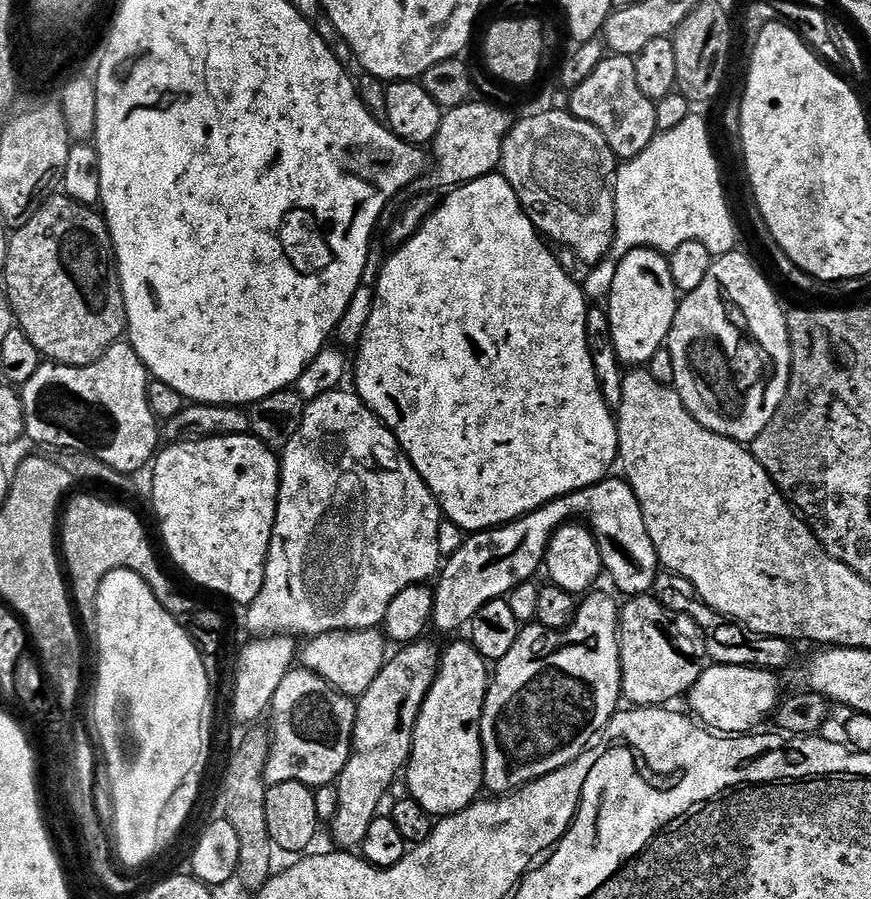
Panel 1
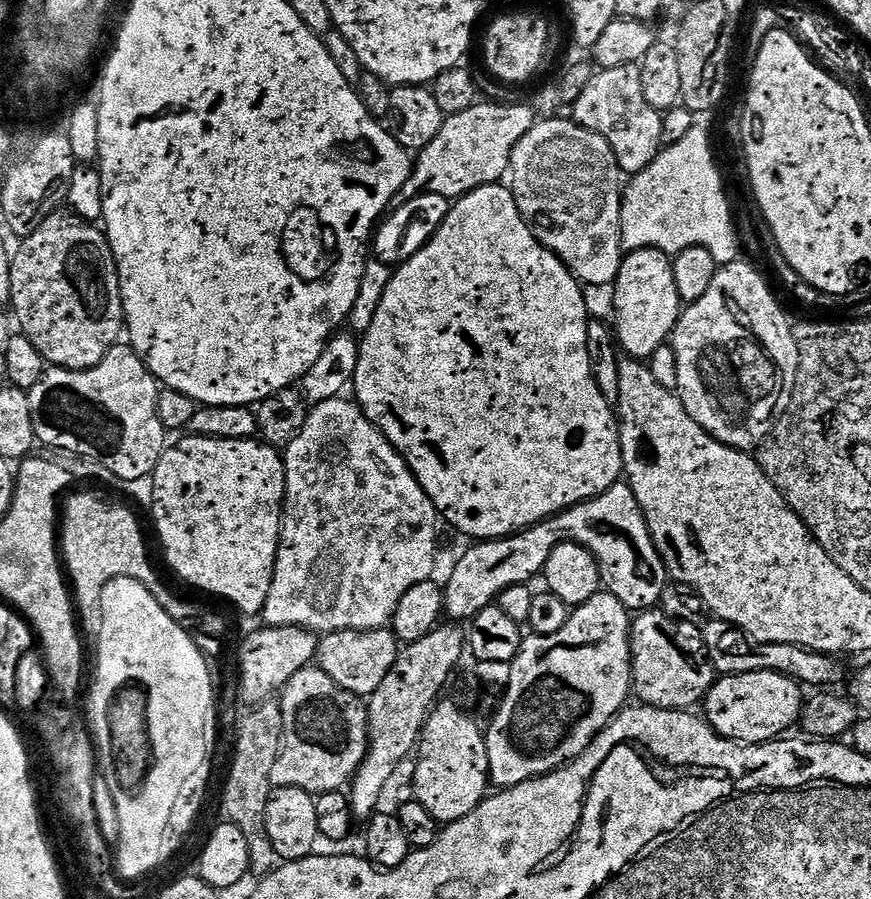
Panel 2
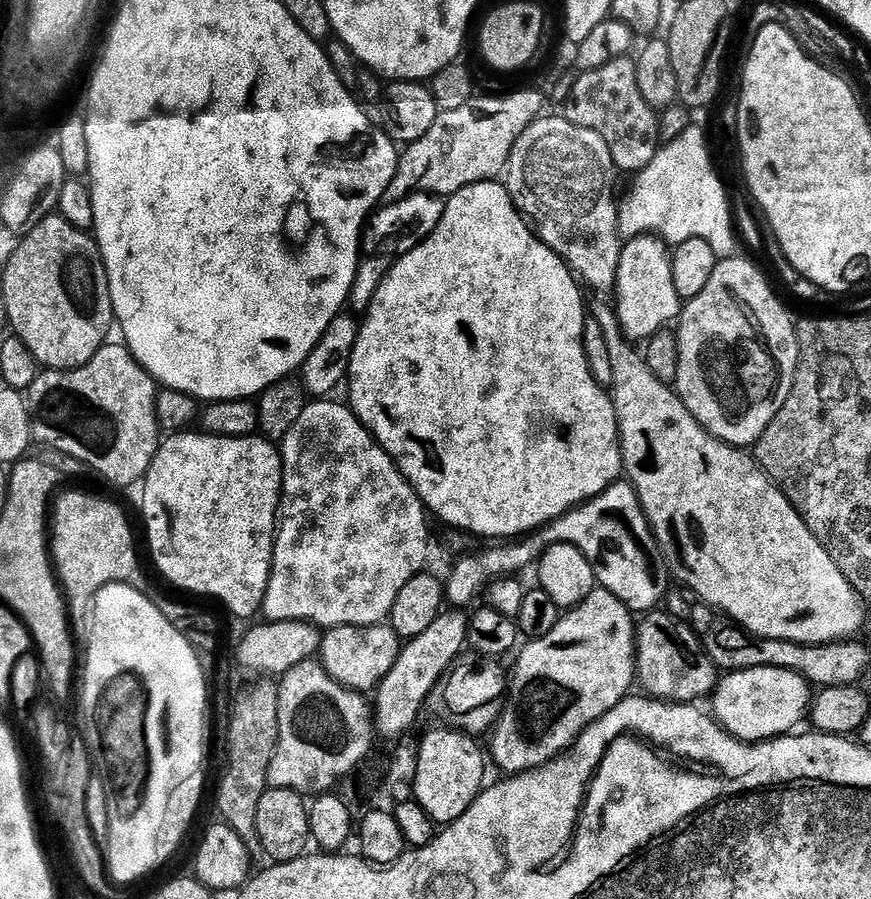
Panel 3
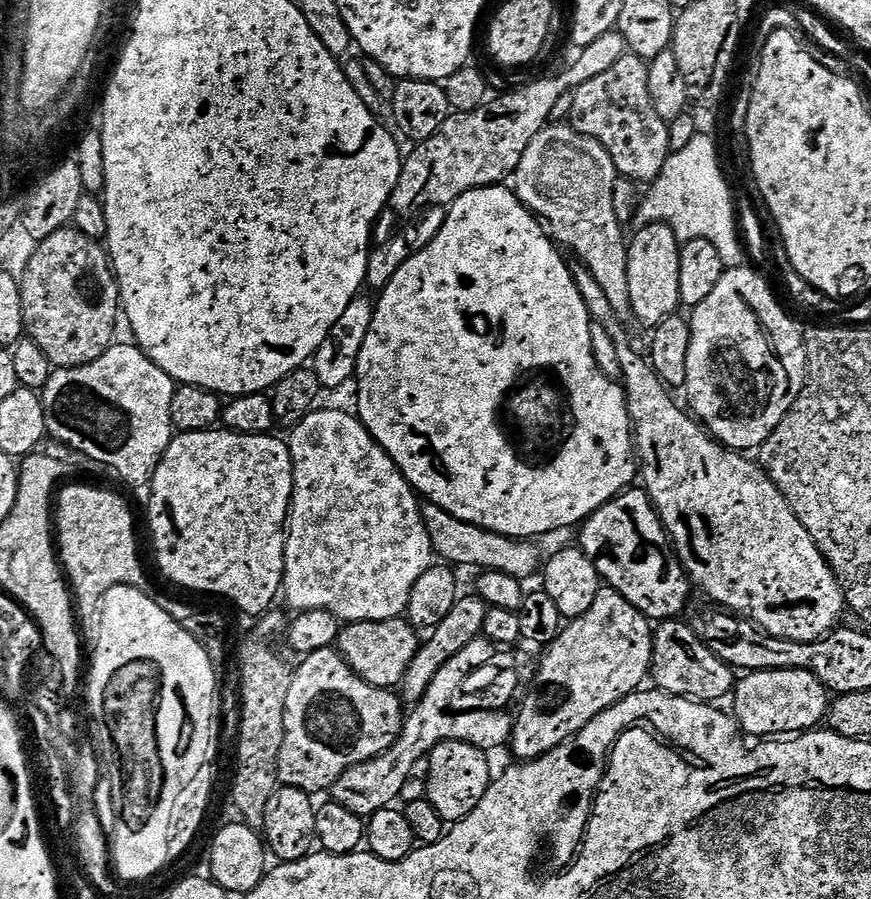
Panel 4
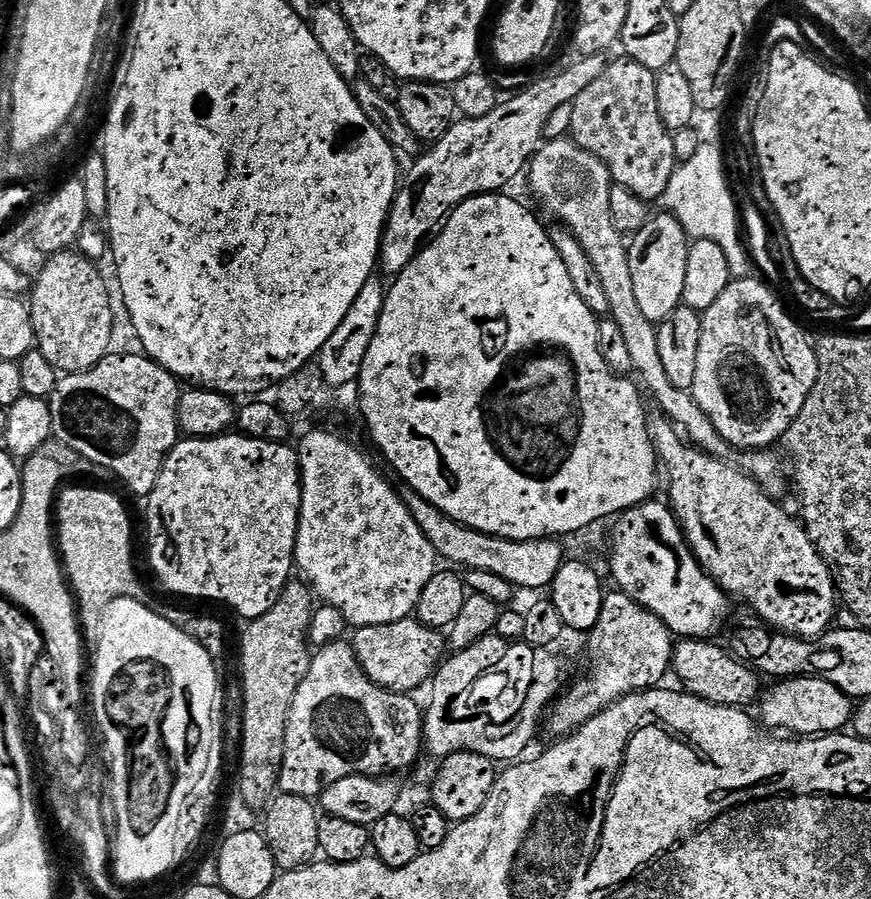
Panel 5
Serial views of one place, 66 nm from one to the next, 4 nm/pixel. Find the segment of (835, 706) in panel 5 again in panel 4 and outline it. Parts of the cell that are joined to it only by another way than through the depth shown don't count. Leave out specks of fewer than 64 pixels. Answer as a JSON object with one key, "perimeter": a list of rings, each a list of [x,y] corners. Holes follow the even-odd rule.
{"perimeter":[[[783,668],[747,673],[734,689],[735,700],[734,718],[749,737],[780,738],[785,734],[803,734],[823,725],[830,707],[830,690],[813,672]]]}

